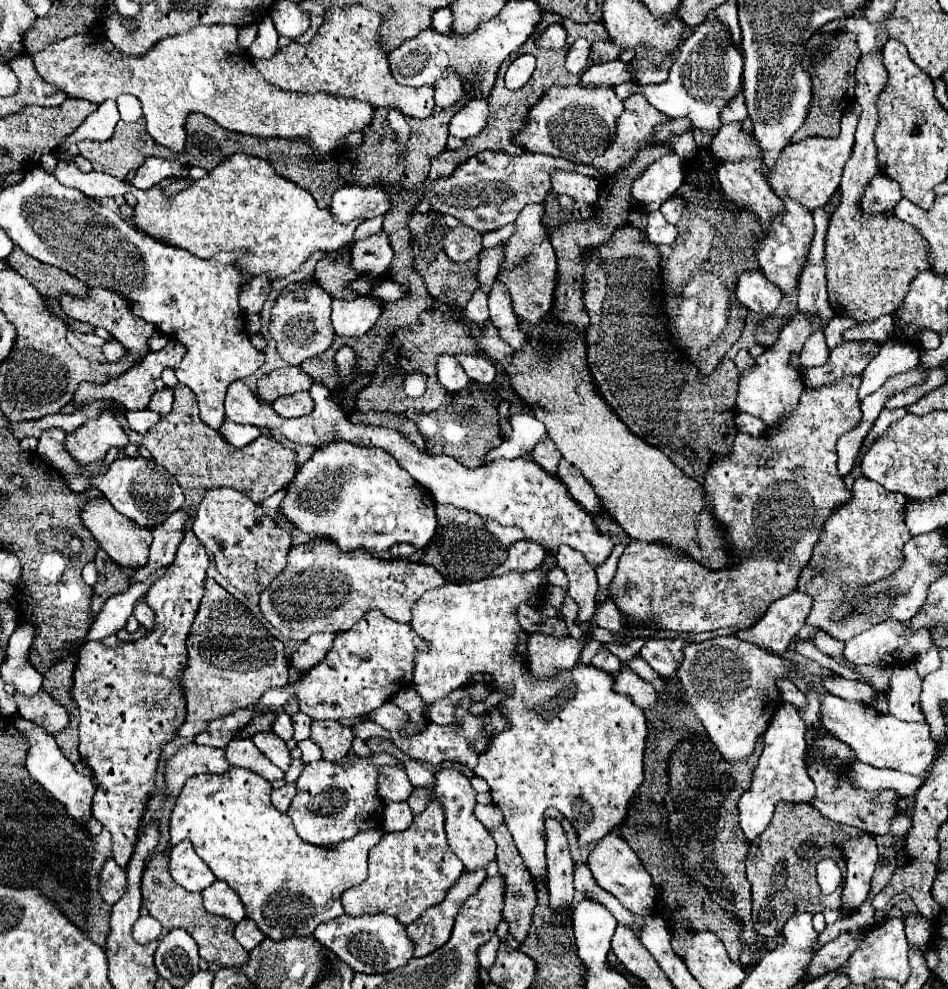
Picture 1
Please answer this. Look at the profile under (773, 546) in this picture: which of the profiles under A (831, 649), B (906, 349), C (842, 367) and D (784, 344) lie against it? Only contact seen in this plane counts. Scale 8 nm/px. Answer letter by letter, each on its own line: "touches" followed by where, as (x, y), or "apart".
A: apart
B: touches (856, 392)
C: touches (833, 380)
D: touches (777, 422)

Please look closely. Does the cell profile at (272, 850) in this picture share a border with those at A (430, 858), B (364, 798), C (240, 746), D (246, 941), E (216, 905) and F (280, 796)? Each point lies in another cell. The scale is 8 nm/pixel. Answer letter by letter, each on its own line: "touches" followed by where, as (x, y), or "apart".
A: touches (365, 876)
B: touches (323, 846)
C: touches (252, 772)
D: touches (257, 926)
E: touches (236, 894)
F: touches (272, 803)

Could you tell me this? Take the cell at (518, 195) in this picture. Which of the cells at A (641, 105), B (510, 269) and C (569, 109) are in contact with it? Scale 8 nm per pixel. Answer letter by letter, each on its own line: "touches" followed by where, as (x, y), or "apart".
A: touches (598, 168)
B: touches (524, 207)
C: touches (558, 155)

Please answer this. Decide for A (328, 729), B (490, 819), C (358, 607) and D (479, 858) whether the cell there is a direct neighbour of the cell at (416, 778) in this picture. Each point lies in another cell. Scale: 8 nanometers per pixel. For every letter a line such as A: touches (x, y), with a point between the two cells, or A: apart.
A: apart
B: apart
C: apart
D: touches (433, 782)

